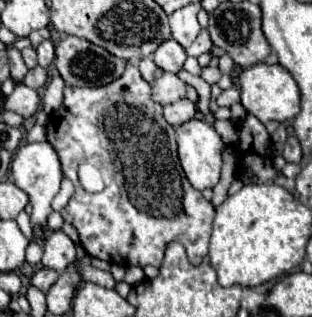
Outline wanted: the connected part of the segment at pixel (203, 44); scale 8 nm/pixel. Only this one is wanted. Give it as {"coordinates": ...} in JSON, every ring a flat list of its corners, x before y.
{"coordinates":[[202,30,198,34,198,38,192,42,192,46,186,50,190,56,198,56,198,54,204,54,208,52,208,48,212,48,212,40,210,40,210,34,206,30]]}

